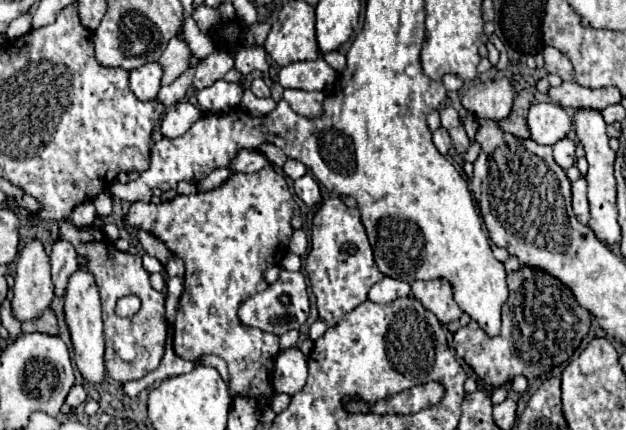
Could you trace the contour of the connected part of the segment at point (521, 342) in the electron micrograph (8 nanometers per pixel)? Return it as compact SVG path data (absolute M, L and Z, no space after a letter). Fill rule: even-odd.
M520 268L508 274L510 296L502 312L502 332L490 338L476 322L454 334L454 350L478 378L498 388L522 374L538 378L570 360L590 328L590 314L576 302L570 288L538 268Z

